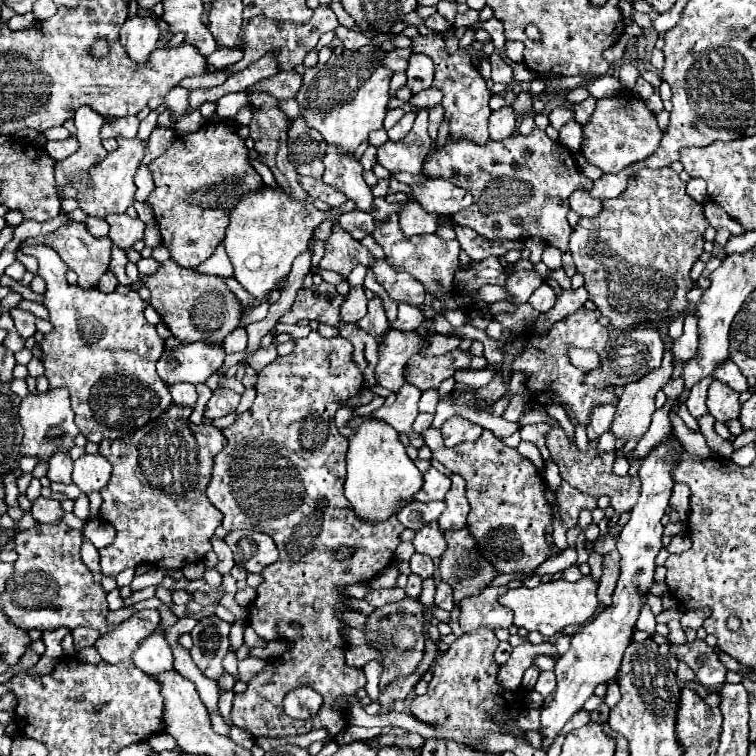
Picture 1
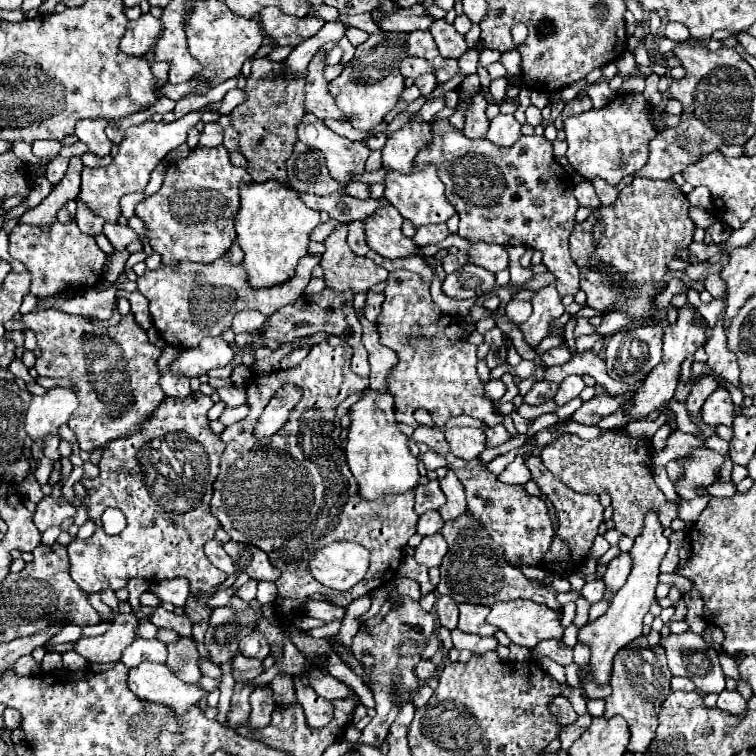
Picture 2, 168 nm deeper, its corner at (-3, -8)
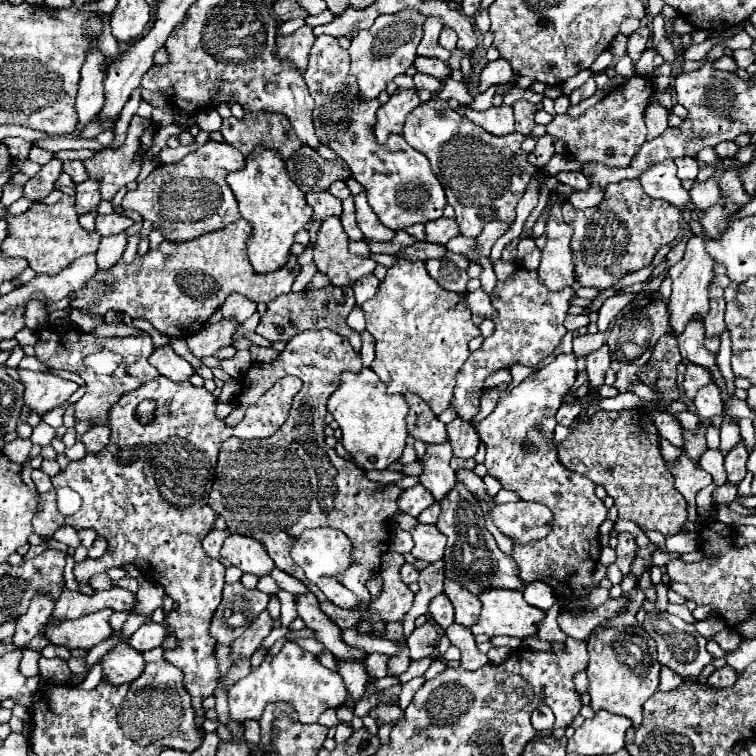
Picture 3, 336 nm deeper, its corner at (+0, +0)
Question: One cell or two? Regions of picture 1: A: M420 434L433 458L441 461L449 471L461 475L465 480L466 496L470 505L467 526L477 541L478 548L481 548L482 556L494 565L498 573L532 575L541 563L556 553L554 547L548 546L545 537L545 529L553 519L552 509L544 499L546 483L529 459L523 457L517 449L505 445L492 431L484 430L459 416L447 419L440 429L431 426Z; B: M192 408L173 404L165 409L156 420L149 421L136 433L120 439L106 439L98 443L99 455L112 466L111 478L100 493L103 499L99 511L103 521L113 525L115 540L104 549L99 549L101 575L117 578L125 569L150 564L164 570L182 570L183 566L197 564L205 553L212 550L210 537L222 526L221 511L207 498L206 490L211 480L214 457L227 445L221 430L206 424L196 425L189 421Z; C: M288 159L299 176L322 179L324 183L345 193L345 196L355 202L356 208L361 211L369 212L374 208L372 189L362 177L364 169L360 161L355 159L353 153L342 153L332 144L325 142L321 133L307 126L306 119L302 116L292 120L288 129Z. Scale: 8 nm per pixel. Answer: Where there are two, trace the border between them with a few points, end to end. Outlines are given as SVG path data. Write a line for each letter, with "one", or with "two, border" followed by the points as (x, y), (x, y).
A: two, border (440, 429), (441, 440), (447, 447), (464, 441), (475, 440), (484, 430)
B: one
C: two, border (328, 144), (322, 156), (322, 178)

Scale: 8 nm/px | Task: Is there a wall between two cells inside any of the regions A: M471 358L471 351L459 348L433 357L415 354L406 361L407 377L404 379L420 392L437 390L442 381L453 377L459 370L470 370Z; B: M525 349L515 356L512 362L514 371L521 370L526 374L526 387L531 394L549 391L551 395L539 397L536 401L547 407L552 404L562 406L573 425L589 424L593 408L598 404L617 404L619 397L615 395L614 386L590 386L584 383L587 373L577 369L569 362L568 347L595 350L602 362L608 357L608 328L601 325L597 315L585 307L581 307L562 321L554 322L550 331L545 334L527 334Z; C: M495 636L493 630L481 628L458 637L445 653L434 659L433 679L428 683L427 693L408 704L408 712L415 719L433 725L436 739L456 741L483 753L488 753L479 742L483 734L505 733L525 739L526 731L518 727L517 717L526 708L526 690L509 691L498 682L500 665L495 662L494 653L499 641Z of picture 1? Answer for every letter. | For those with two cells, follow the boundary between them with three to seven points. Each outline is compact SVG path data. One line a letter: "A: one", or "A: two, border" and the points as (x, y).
A: one
B: one
C: one

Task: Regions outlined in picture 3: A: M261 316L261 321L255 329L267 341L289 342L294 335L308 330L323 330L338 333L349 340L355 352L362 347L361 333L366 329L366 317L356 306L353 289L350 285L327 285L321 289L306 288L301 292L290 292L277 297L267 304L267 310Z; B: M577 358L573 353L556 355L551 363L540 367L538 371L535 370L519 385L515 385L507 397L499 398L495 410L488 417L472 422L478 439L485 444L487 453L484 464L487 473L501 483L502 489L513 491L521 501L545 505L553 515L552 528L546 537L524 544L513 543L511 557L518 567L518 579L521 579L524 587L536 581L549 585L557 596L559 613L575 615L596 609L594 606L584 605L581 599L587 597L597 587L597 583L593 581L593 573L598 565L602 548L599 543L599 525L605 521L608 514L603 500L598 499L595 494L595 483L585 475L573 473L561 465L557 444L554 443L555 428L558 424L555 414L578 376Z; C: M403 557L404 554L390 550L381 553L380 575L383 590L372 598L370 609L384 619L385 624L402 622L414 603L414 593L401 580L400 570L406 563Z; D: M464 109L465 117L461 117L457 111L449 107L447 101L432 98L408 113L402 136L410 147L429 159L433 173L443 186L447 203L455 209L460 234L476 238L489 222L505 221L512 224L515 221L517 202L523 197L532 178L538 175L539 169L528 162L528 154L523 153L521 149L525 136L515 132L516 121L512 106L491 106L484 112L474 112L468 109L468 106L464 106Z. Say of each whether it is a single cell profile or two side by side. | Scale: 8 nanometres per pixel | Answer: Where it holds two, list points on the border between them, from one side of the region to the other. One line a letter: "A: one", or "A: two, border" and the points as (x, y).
A: two, border (355, 305), (346, 316), (345, 321), (359, 334)
B: one
C: one
D: two, border (465, 116), (473, 123), (495, 135), (514, 132)

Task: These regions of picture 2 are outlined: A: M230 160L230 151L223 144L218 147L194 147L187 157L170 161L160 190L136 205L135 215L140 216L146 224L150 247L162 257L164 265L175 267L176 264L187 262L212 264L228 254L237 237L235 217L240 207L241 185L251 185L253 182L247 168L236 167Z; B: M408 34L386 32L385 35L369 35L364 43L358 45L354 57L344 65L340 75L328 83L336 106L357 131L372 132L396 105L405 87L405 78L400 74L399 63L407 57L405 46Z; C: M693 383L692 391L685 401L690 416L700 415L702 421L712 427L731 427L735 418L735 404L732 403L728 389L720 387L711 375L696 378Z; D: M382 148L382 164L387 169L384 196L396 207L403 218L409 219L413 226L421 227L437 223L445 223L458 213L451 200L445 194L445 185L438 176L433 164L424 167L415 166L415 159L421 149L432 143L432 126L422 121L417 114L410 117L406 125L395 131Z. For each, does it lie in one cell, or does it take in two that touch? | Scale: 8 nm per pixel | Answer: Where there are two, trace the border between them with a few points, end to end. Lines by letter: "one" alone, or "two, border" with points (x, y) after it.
A: one
B: one
C: two, border (719, 386), (703, 402), (700, 414)
D: two, border (414, 165), (409, 173), (391, 168), (387, 169)

